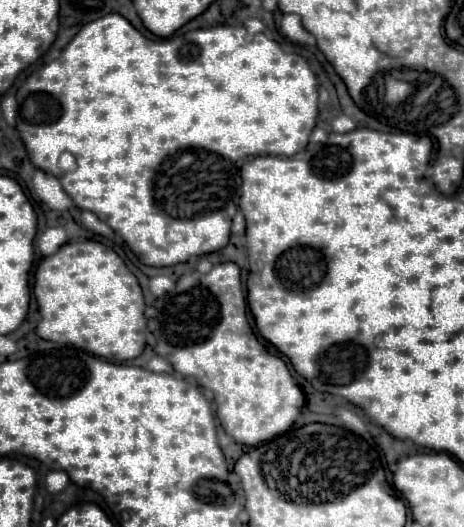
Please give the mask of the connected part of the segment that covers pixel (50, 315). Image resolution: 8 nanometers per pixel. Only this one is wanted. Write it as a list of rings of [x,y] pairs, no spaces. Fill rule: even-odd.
[[[85,240],[85,242],[71,242],[61,246],[59,252],[43,258],[43,262],[39,264],[35,272],[33,292],[39,302],[39,312],[43,316],[43,320],[37,326],[37,334],[41,338],[59,344],[73,344],[111,362],[133,360],[143,352],[147,340],[143,290],[135,274],[127,268],[127,264],[105,244],[95,240]]]

